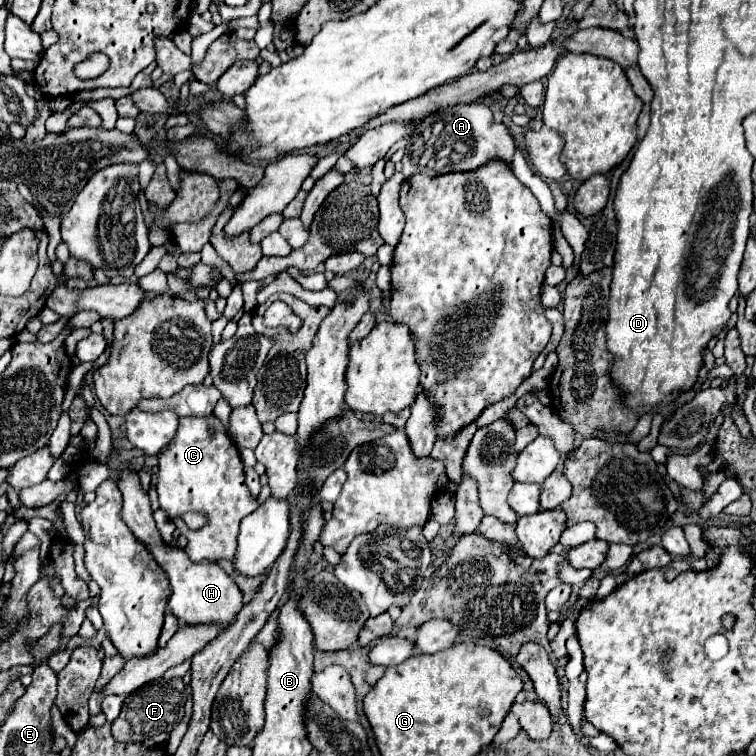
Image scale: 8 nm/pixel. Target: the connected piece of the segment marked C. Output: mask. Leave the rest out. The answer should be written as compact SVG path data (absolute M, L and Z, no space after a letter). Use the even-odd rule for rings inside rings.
M180 418L176 438L158 454L158 500L160 508L176 520L176 528L188 538L186 554L190 560L200 562L204 558L216 562L218 558L234 560L236 536L240 522L246 514L258 508L256 498L248 492L244 464L232 436L226 426L216 418ZM214 426L214 436L208 432ZM184 512L200 512L208 522L200 530L190 530L180 516Z

